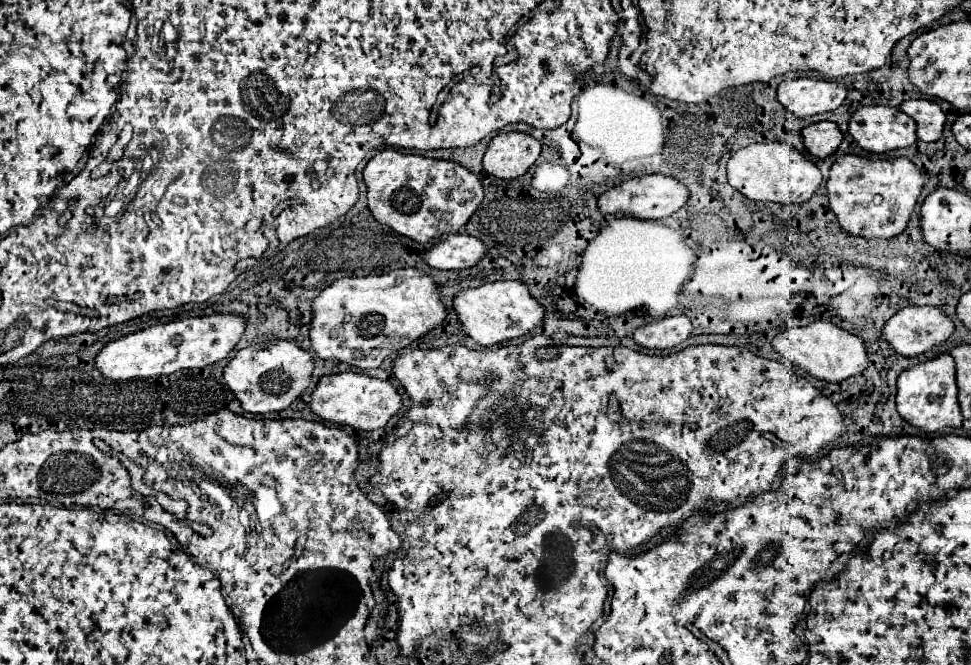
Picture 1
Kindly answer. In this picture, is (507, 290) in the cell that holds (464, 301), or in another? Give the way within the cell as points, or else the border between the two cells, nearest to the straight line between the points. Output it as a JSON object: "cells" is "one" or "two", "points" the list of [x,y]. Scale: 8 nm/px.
{"cells":"one","points":[[484,301]]}

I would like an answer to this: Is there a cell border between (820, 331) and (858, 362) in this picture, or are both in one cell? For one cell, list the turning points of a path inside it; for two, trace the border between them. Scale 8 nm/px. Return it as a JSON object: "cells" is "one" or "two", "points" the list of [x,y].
{"cells":"one","points":[[835,352]]}

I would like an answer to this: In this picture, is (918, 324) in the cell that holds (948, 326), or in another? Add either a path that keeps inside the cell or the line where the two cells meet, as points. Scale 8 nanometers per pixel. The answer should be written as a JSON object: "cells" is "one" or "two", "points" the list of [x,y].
{"cells":"one","points":[[933,327]]}

